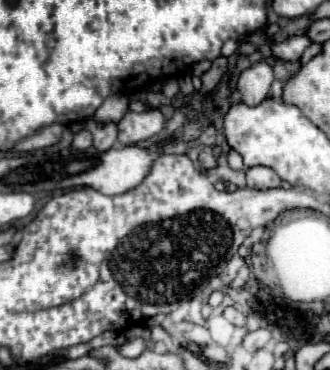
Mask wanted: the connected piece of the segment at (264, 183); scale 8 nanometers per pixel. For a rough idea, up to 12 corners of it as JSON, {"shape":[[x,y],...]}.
{"shape":[[266,166],[246,170],[248,188],[280,188],[282,180]]}

